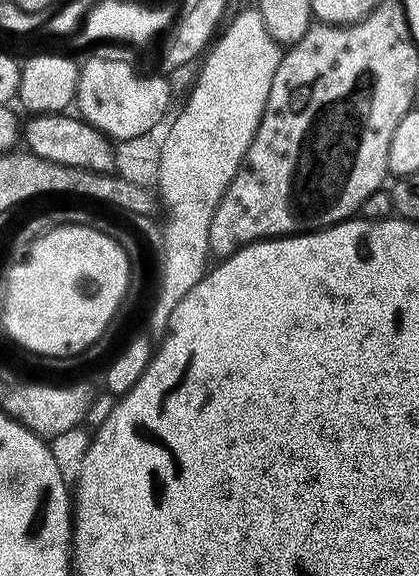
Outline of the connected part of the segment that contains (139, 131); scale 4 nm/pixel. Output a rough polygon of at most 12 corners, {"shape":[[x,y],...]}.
{"shape":[[124,58],[83,59],[79,117],[112,140],[173,105],[167,77]]}

